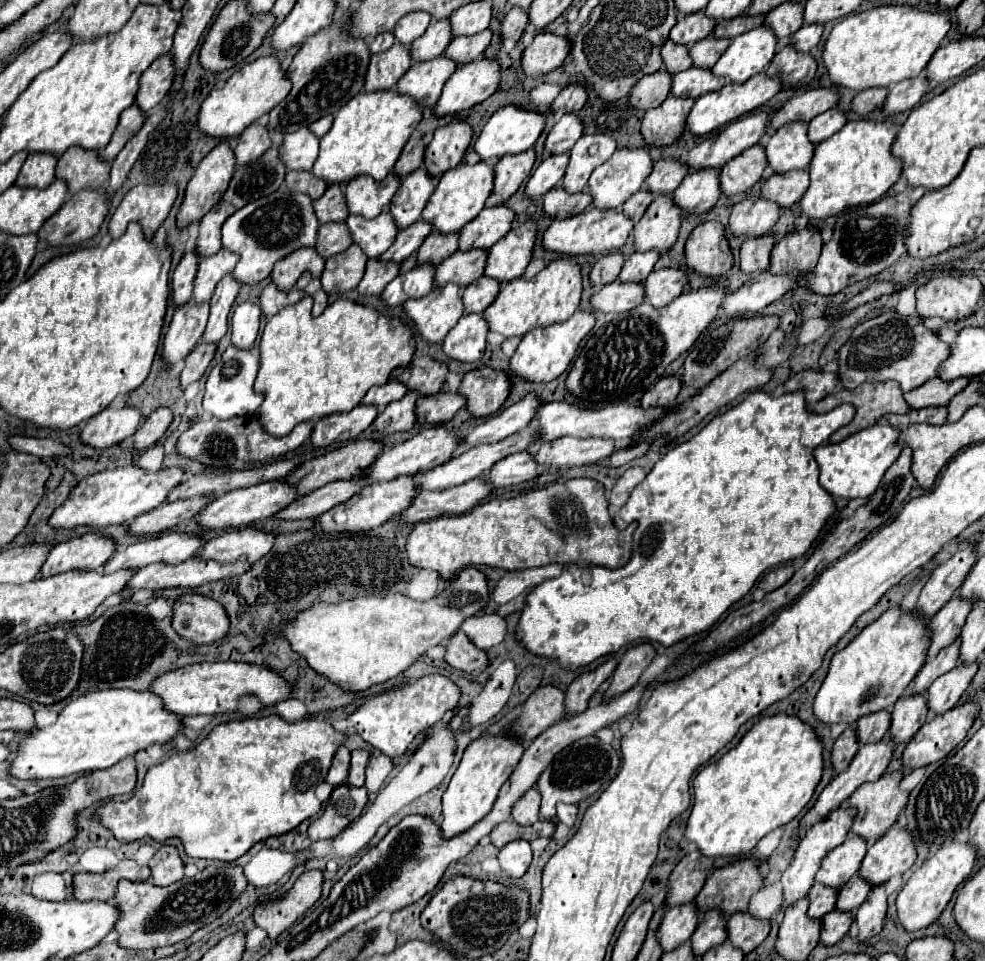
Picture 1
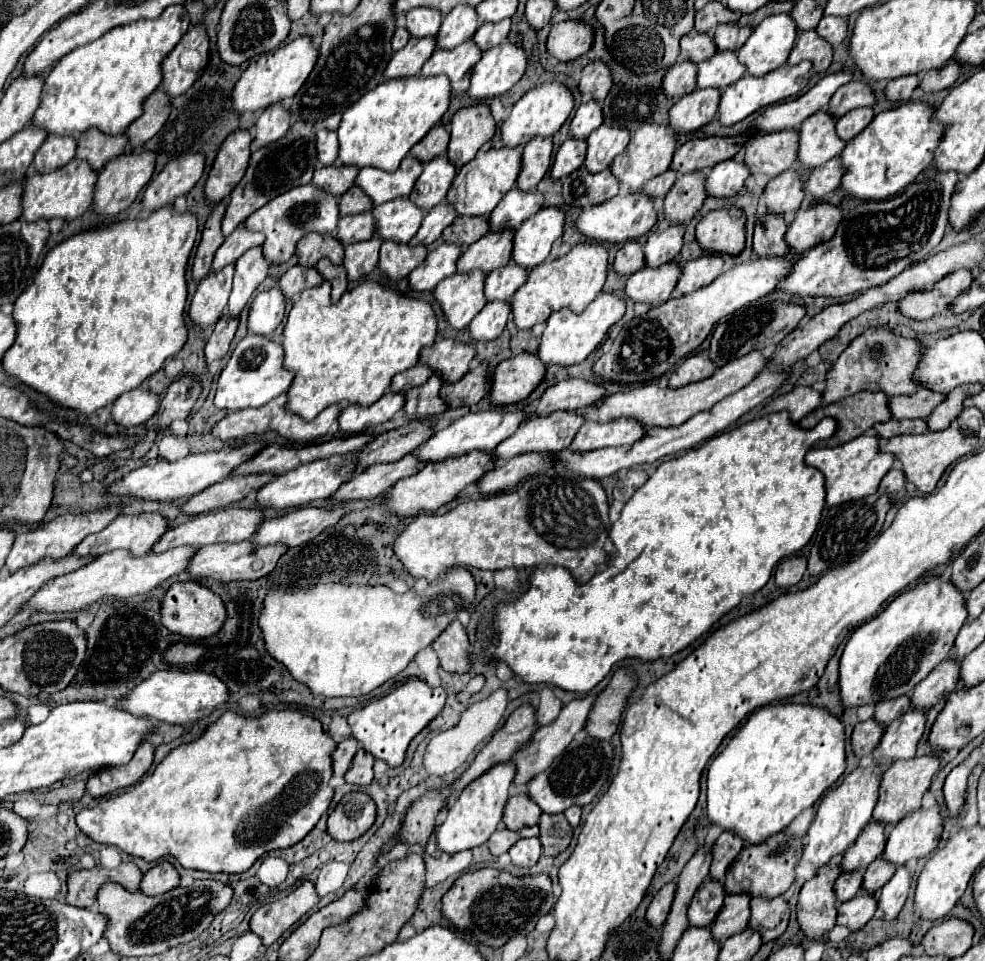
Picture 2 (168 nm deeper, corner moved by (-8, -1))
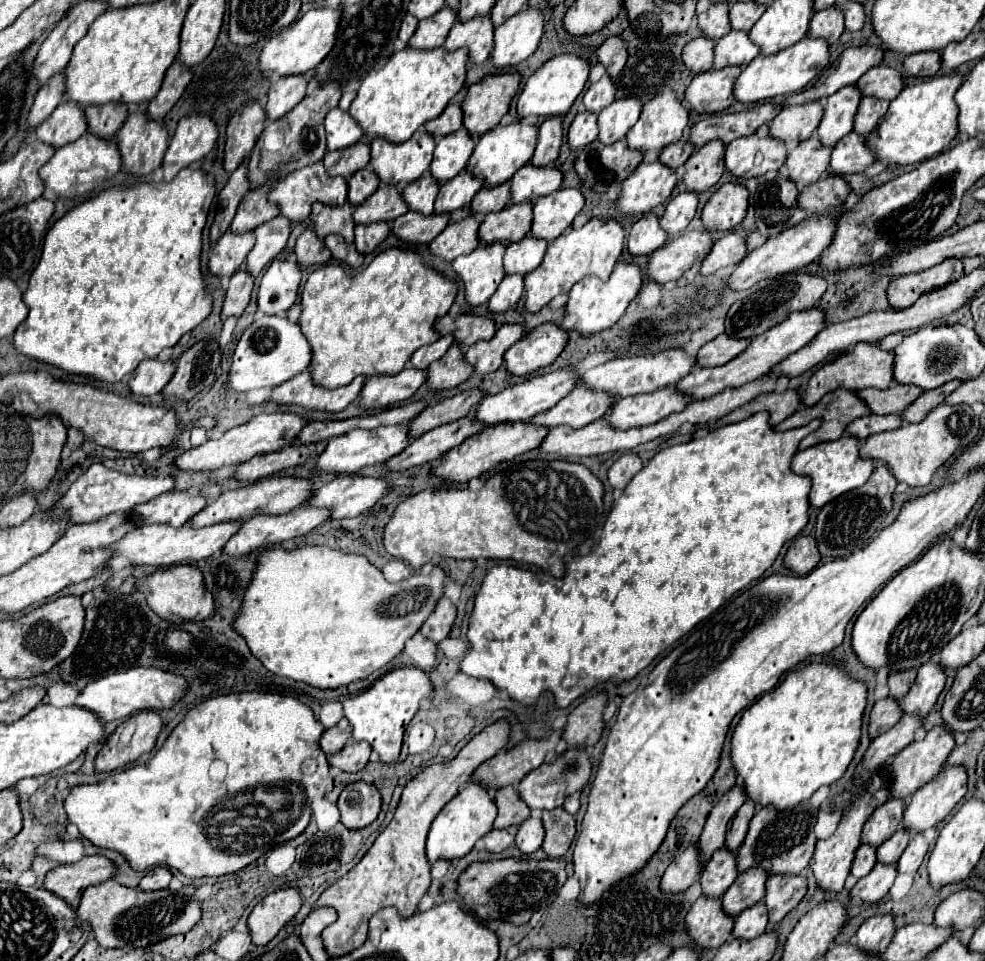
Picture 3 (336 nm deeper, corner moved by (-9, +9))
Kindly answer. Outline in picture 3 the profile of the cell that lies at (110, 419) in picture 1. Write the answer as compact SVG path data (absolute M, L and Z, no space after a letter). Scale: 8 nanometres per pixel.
M151 359L151 361L143 361L143 365L139 365L129 381L129 387L135 395L143 395L143 397L151 397L155 393L159 393L169 379L175 373L175 363L171 359L161 361L161 359Z

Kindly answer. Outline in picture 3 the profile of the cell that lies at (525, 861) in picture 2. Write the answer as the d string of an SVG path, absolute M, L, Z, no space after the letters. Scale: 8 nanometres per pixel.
M531 815L525 823L519 825L515 843L521 849L521 853L531 855L531 853L535 853L541 847L543 837L545 837L545 829L543 829L543 823L541 823L541 817L539 815Z

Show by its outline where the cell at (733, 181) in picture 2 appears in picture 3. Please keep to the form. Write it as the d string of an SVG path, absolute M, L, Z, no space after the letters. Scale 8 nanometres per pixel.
M757 133L747 135L747 137L739 137L735 141L731 141L725 149L725 167L741 179L749 179L749 177L759 177L765 175L769 169L779 171L783 167L787 159L787 145L783 141L775 141L775 137L759 137Z

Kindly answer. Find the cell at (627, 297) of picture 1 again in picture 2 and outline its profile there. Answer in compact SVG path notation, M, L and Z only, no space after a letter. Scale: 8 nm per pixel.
M666 263L658 269L640 269L624 285L624 297L634 303L664 303L678 281L680 267Z

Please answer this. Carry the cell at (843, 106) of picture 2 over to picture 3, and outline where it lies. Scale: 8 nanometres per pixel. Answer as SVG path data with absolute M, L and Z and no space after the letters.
M877 65L873 69L869 69L857 83L863 91L863 95L873 95L873 97L879 97L879 99L895 99L905 83L903 83L903 77L897 69L891 69L887 65Z

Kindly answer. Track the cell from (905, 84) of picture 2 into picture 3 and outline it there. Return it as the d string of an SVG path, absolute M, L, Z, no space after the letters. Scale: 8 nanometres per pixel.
M915 53L915 57L905 57L903 65L905 71L913 77L933 77L941 73L939 53Z

